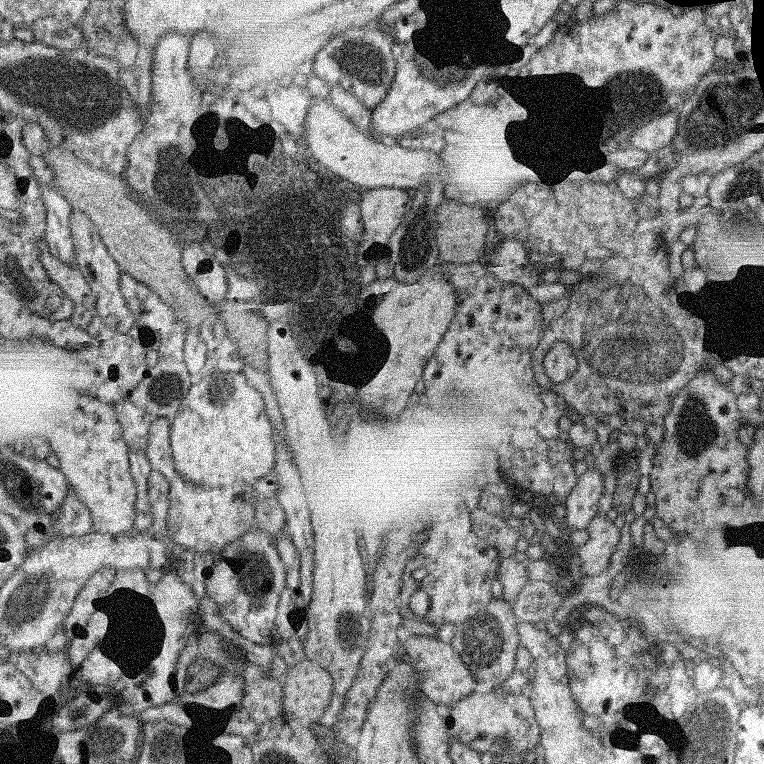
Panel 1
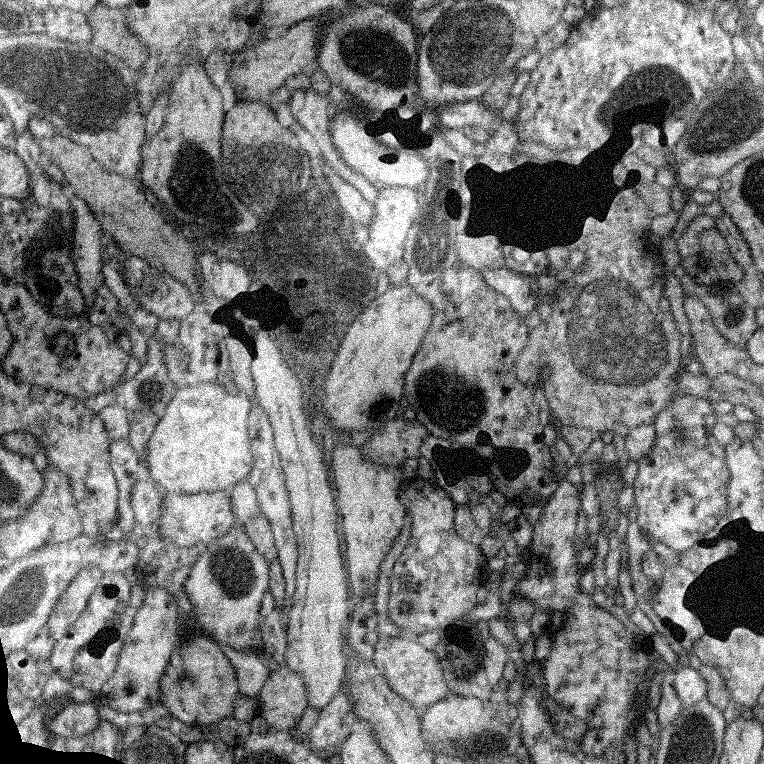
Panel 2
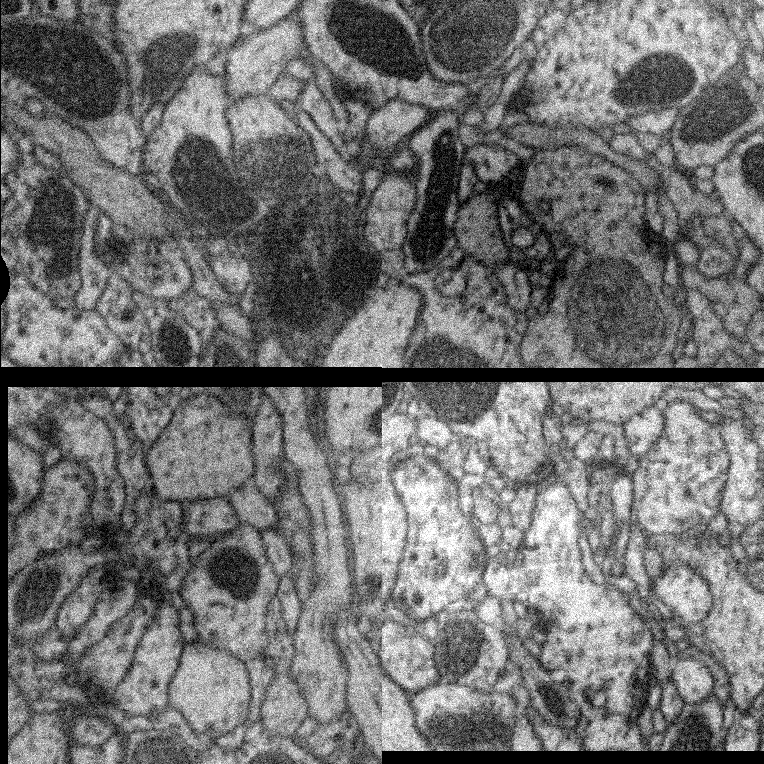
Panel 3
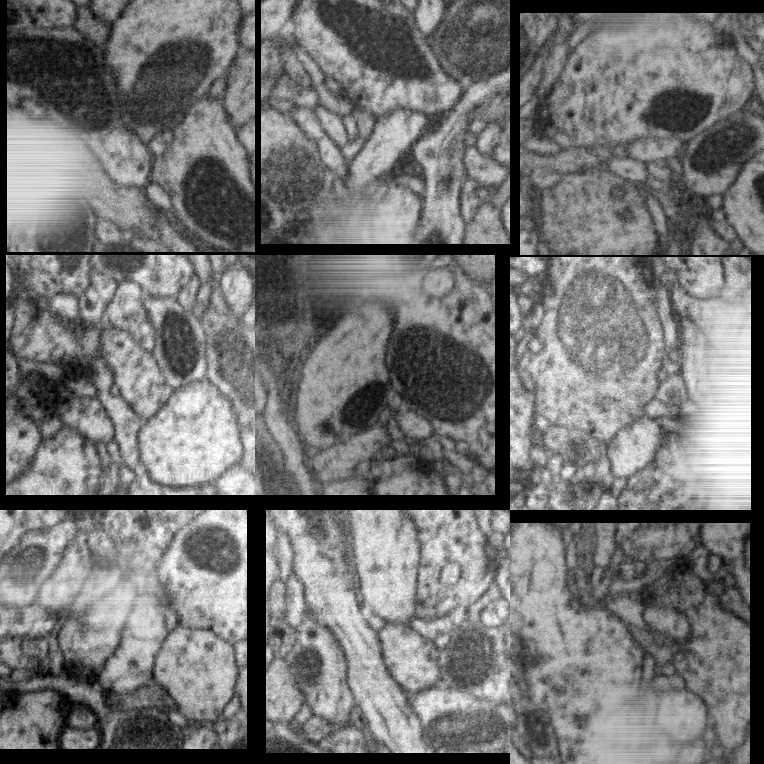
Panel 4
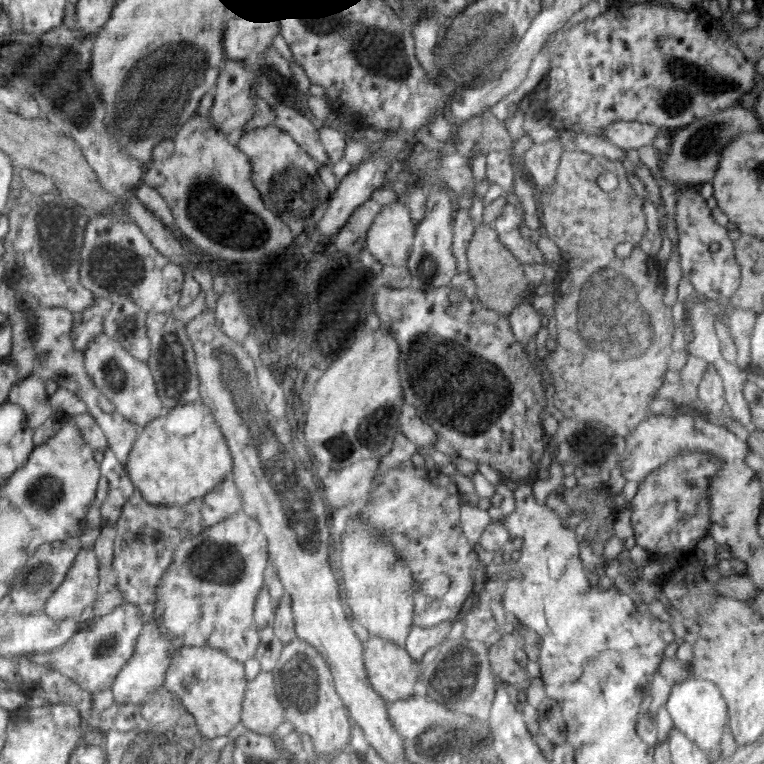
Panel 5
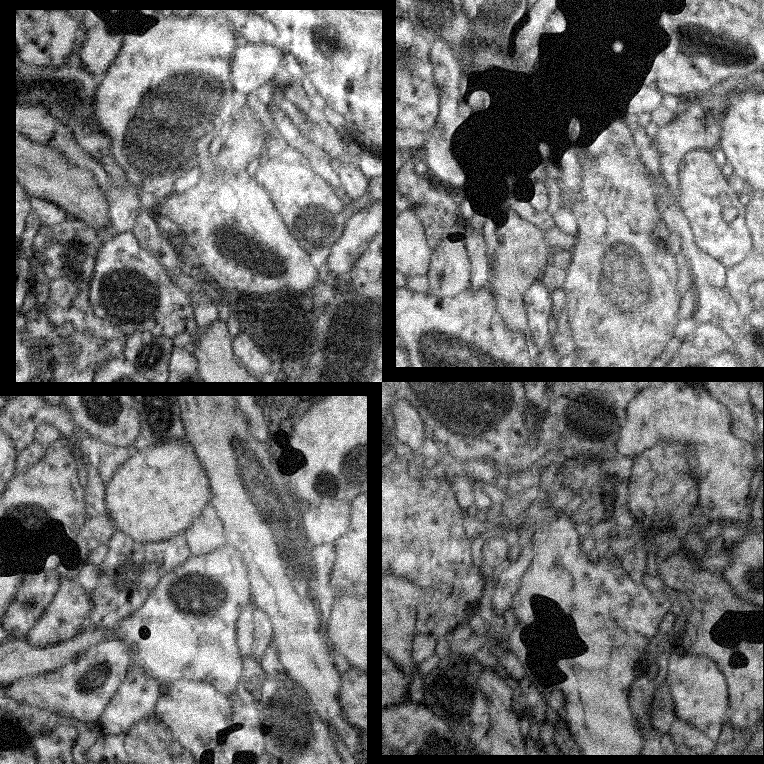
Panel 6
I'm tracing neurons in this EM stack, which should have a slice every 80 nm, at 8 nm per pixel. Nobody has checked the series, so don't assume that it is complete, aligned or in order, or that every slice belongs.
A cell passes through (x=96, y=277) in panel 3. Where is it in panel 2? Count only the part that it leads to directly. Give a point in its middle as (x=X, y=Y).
(x=87, y=256)

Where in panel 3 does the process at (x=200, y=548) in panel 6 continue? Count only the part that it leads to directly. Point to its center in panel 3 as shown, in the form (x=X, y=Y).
(x=255, y=510)

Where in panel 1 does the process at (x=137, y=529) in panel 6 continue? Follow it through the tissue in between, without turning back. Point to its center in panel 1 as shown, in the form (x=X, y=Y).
(x=222, y=437)

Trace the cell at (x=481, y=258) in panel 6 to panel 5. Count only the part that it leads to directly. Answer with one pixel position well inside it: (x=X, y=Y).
(x=463, y=229)

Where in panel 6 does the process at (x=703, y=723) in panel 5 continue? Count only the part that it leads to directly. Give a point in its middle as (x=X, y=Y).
(x=700, y=693)

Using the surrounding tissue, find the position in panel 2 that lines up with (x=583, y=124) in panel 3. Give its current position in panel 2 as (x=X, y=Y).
(x=584, y=139)

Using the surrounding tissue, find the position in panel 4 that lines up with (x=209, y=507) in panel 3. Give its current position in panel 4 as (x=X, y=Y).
(x=206, y=487)

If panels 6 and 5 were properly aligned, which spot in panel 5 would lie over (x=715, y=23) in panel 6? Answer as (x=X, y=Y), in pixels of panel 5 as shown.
(x=703, y=56)

